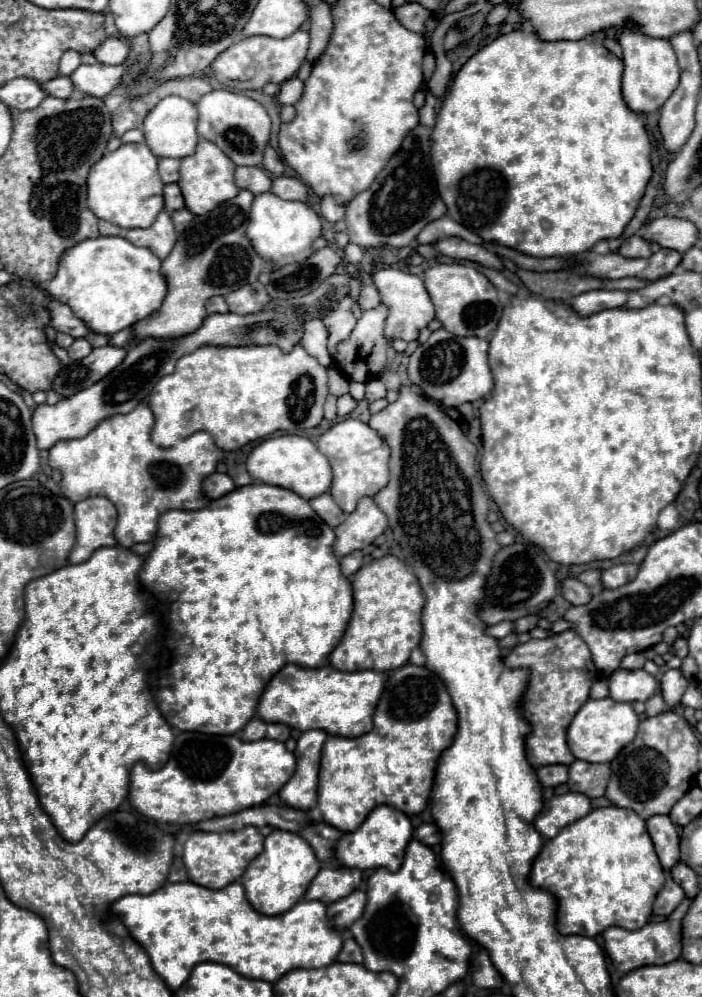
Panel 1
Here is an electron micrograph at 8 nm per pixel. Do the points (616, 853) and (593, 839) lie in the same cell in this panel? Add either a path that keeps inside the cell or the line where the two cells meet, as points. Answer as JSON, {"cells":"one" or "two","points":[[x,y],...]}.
{"cells":"one","points":[[605,847]]}

